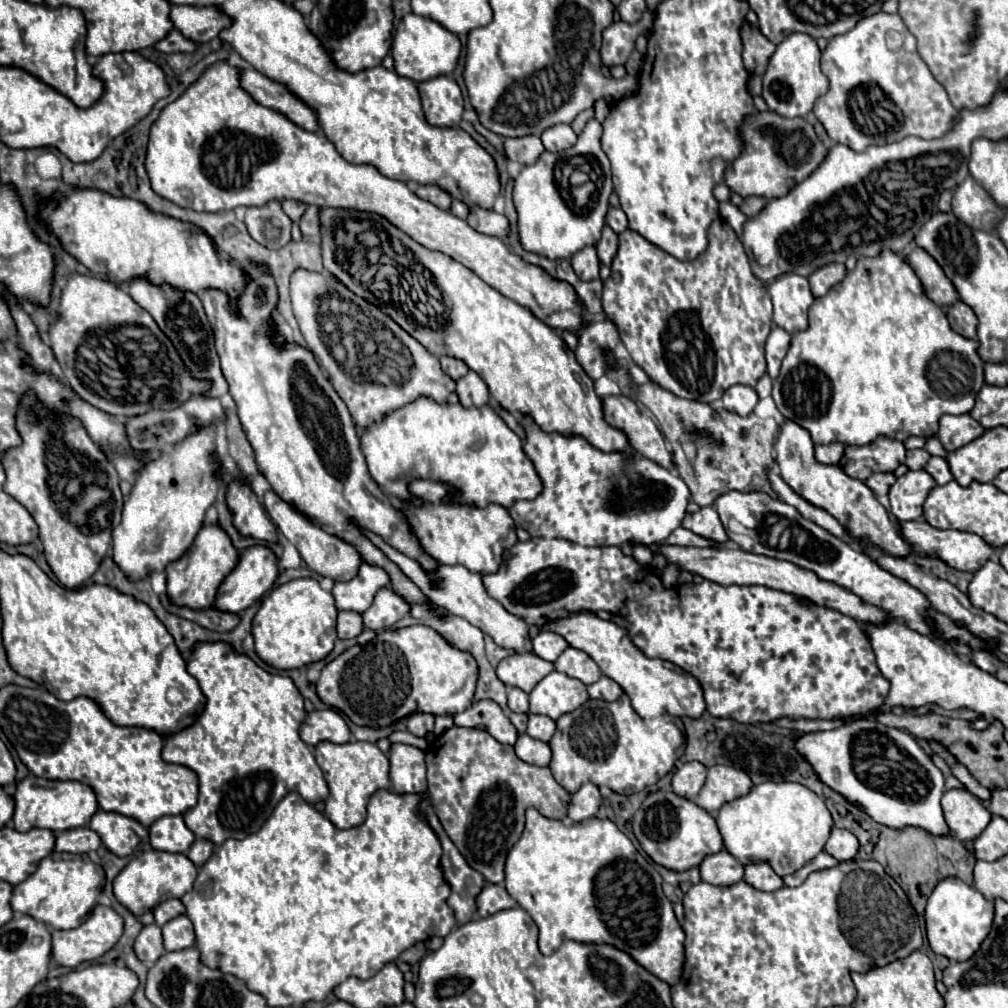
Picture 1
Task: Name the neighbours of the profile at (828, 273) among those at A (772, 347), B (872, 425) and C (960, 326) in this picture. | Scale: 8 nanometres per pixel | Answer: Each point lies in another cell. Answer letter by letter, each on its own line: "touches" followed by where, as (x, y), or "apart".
A: apart
B: touches (832, 287)
C: apart

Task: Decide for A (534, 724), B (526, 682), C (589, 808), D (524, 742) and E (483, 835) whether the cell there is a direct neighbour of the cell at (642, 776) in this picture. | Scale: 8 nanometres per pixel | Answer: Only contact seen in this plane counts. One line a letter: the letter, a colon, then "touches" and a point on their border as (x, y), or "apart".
A: touches (555, 731)
B: apart
C: touches (584, 783)
D: touches (551, 754)
E: touches (557, 781)

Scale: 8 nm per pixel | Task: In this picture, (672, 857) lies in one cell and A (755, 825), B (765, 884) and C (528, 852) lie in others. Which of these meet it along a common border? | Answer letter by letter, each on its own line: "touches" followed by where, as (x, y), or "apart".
A: touches (719, 832)
B: apart
C: touches (648, 857)

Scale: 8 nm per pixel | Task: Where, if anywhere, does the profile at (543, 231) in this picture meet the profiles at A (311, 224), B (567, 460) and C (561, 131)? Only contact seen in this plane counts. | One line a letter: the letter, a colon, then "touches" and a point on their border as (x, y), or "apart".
A: apart
B: apart
C: touches (572, 145)

